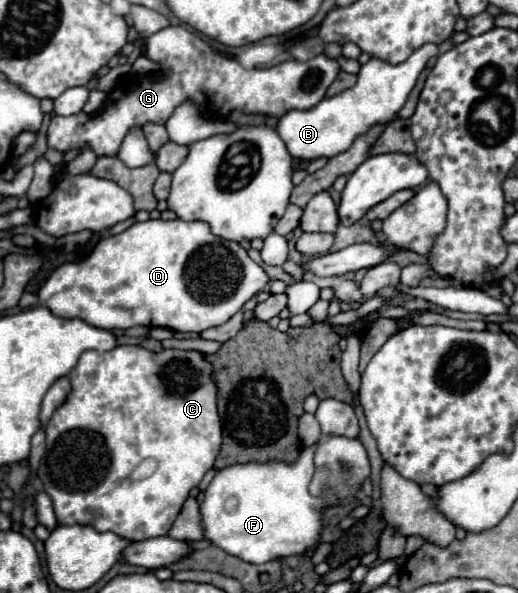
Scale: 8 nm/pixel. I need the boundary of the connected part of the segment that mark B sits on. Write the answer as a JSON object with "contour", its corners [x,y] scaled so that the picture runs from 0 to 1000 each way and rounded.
{"contour":[[[838,73],[815,76],[803,83],[780,106],[757,110],[730,96],[718,96],[707,110],[699,110],[691,123],[691,140],[680,150],[668,150],[645,164],[622,167],[610,180],[595,187],[560,187],[537,204],[537,228],[552,241],[556,255],[571,268],[614,268],[614,265],[645,265],[683,241],[691,228],[703,228],[722,211],[745,211],[761,204],[780,180],[807,126],[822,113],[830,96],[846,93],[846,79]]]}

